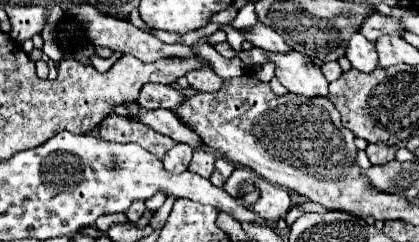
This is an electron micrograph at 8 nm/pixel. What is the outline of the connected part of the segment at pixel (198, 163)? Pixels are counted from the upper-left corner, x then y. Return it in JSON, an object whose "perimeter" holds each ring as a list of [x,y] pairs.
{"perimeter":[[[196,150],[194,156],[192,156],[192,162],[190,162],[190,170],[204,176],[204,178],[210,178],[212,172],[214,172],[214,154],[210,152],[204,152],[204,150]]]}

